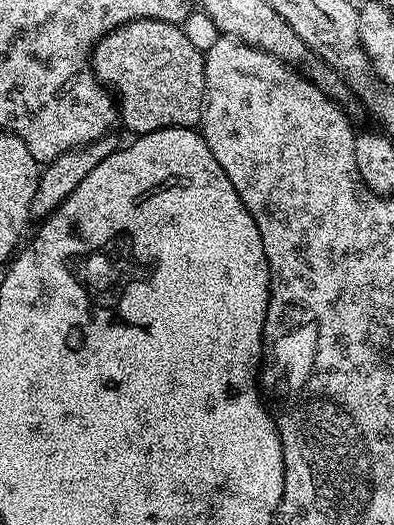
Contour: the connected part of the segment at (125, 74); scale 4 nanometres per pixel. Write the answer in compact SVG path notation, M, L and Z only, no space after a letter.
M150 18L128 22L99 39L93 48L91 65L98 82L115 92L120 125L125 125L130 135L150 134L172 126L193 128L200 123L205 110L205 55L191 44L191 40L187 40L184 29L178 23Z

